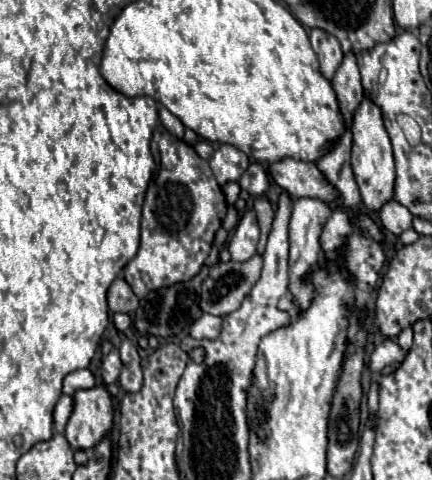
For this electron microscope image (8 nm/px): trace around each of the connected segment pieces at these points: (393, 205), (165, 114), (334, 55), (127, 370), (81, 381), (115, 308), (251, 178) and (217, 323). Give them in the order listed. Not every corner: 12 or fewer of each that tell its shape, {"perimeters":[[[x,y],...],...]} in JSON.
{"perimeters":[[[387,201],[381,211],[381,223],[393,235],[411,227],[411,211]],[[163,105],[159,119],[165,129],[183,139],[185,125]],[[311,29],[309,39],[319,55],[321,73],[331,79],[343,61],[333,35]],[[125,339],[119,347],[123,369],[119,385],[135,393],[143,385],[141,357]],[[77,369],[63,379],[63,393],[95,387],[89,369]],[[117,277],[107,291],[111,313],[131,315],[139,299]],[[251,163],[239,185],[261,197],[269,189],[269,175],[261,163]],[[207,313],[191,327],[195,339],[215,339],[221,317]]]}

